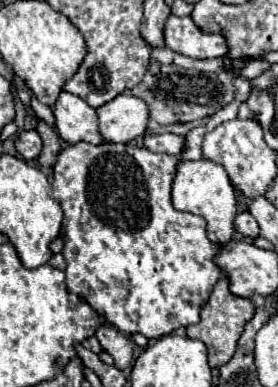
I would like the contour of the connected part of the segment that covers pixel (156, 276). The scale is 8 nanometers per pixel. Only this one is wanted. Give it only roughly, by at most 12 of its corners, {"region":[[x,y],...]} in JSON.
{"region":[[76,143],[52,167],[65,283],[122,333],[200,321],[220,279],[172,207],[180,155]]}

